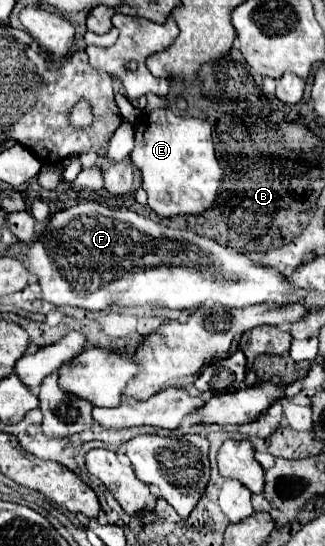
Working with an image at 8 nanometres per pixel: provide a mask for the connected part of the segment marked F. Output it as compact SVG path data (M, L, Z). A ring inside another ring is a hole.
M87 201L87 203L79 203L75 207L69 207L69 209L53 213L51 219L49 219L47 229L31 243L31 247L27 251L25 265L27 265L29 273L37 277L41 293L43 293L43 299L47 303L53 303L53 305L73 305L73 307L83 307L83 309L89 309L89 311L101 311L101 309L105 309L109 305L143 305L143 303L161 303L163 307L169 307L169 309L195 309L195 307L203 305L207 299L211 299L215 303L221 303L225 307L245 307L245 305L253 305L253 303L291 305L291 303L299 303L299 301L305 299L305 293L293 289L287 283L285 275L281 275L277 269L261 265L261 263L255 263L245 253L239 253L233 247L221 247L217 241L213 241L209 237L199 237L193 231L181 231L181 229L163 227L163 225L153 223L151 219L145 219L145 217L133 213L133 211L127 211L127 209L111 209L109 215L95 215L91 209L93 209L91 201Z

